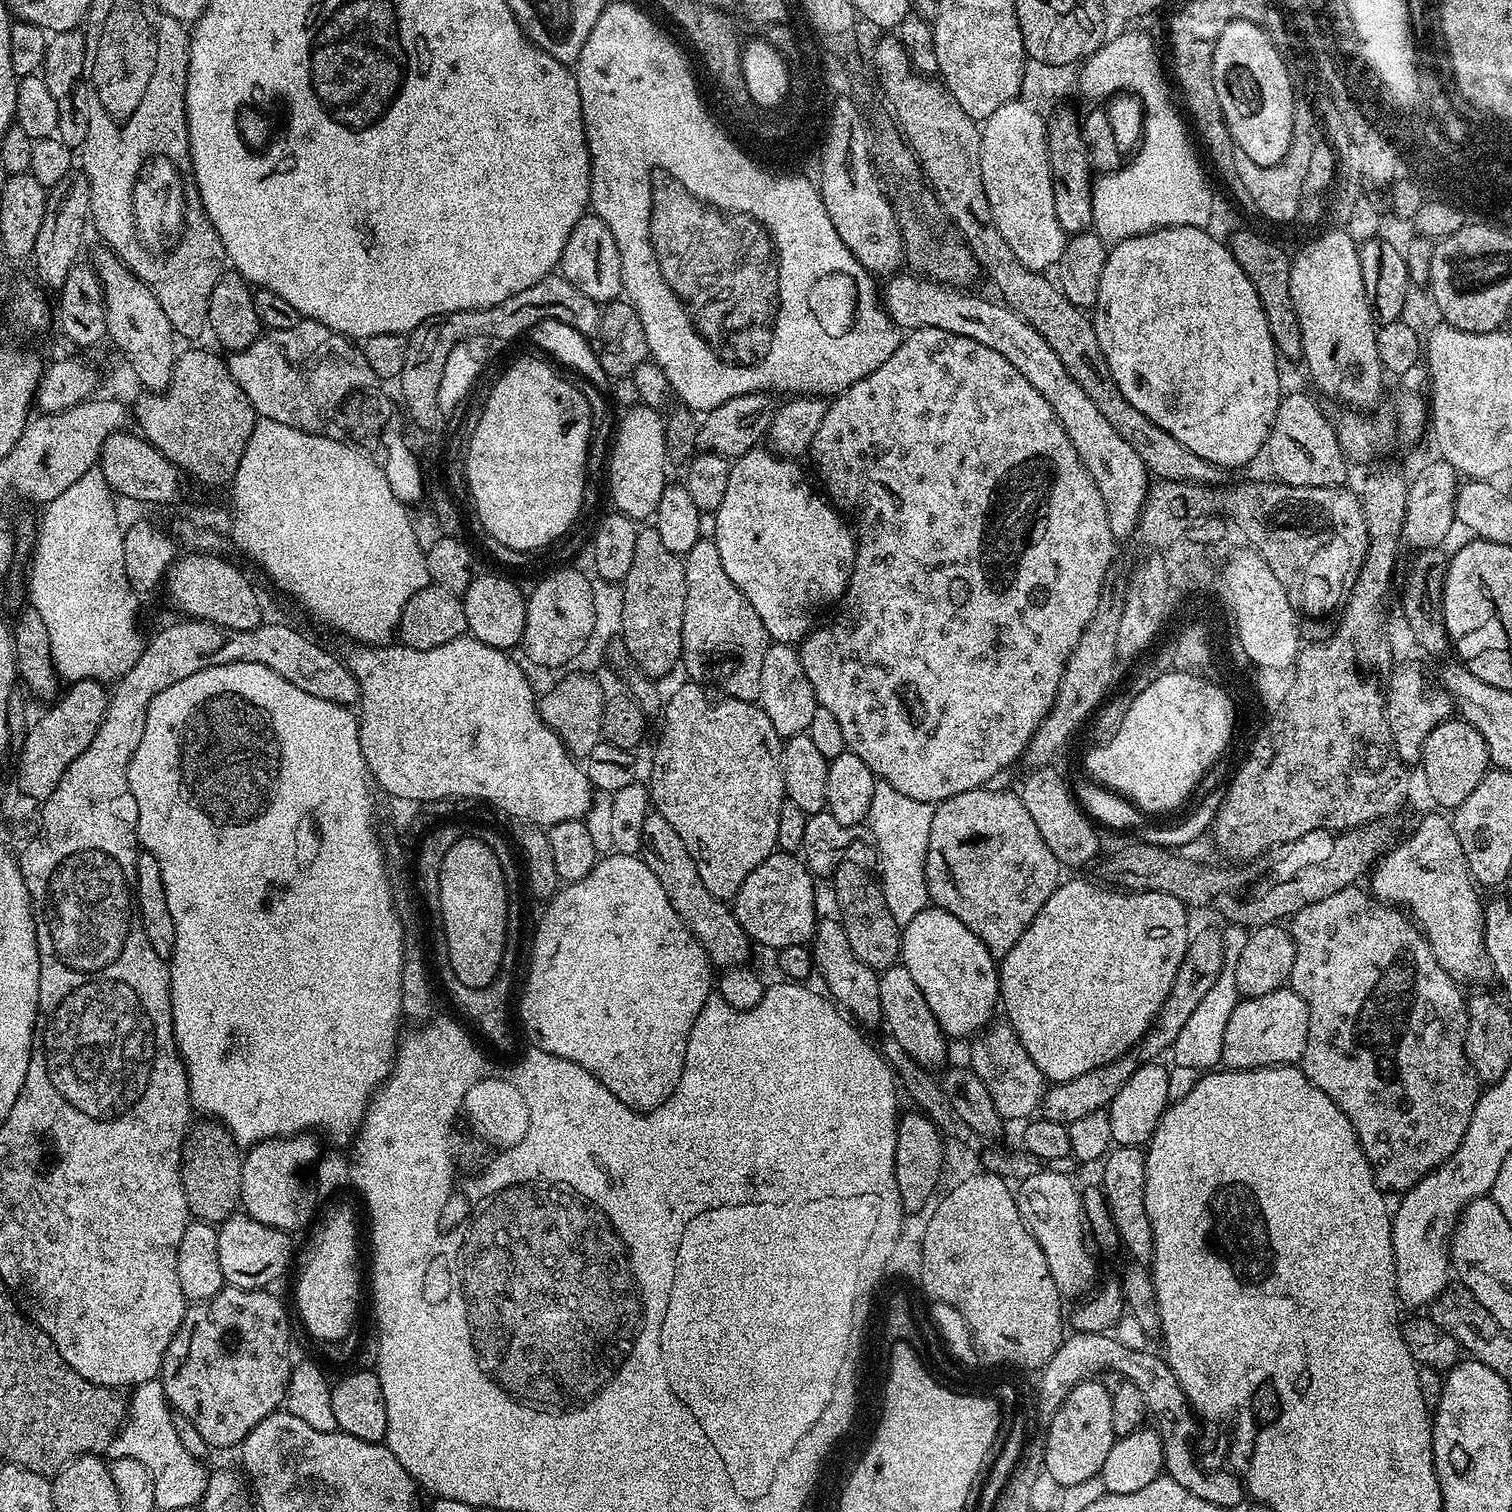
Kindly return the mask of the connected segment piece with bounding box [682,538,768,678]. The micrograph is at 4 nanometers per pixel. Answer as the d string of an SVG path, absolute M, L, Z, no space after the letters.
M702 538L690 546L683 557L686 570L686 602L682 614L682 668L689 672L689 677L699 674L700 662L707 660L712 648L724 648L726 640L740 646L750 646L752 640L762 640L762 632L768 632L762 626L762 618L750 602L746 602L746 594L730 582L730 574L726 574L726 566L722 566L722 554L718 554L715 539Z

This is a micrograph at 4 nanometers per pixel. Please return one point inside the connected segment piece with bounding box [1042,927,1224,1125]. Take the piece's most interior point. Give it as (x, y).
(1089, 1093)

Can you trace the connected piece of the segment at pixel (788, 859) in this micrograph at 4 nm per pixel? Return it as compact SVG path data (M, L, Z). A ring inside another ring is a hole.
M779 850L767 856L742 882L734 898L734 911L749 941L765 944L771 950L786 946L807 945L816 932L818 917L815 908L817 881L799 855Z

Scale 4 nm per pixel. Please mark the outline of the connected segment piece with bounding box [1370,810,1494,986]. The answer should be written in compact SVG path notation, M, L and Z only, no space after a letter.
M1432 810L1429 816L1422 817L1417 822L1416 829L1401 844L1393 843L1388 851L1381 855L1378 863L1371 869L1371 876L1371 895L1377 901L1387 902L1392 906L1403 906L1406 909L1407 915L1430 942L1430 950L1434 958L1438 958L1442 970L1446 970L1457 981L1469 980L1470 983L1476 984L1472 986L1484 986L1487 985L1484 983L1488 979L1493 979L1490 954L1484 941L1485 905L1480 904L1480 896L1476 893L1477 885L1468 871L1466 854L1462 854L1462 842L1458 842L1458 834L1454 834L1452 821L1447 815Z

